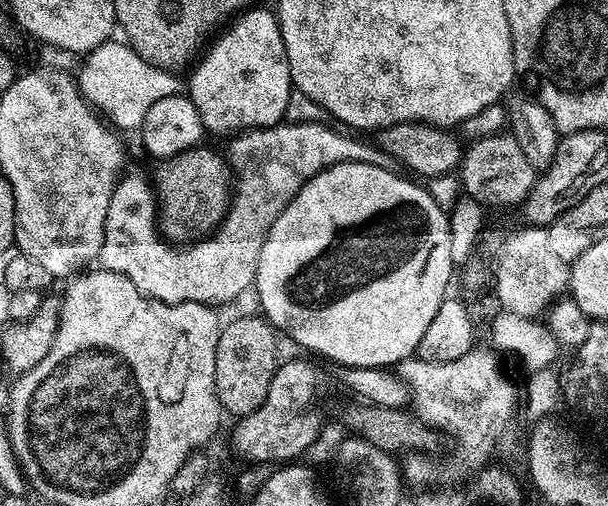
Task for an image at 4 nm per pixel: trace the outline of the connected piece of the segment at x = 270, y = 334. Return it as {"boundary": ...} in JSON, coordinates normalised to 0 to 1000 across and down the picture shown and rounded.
{"boundary":[[[434,625],[390,626],[363,644],[360,678],[354,686],[354,765],[365,810],[383,828],[413,820],[439,789],[446,749],[459,719],[456,706],[457,652]]]}

